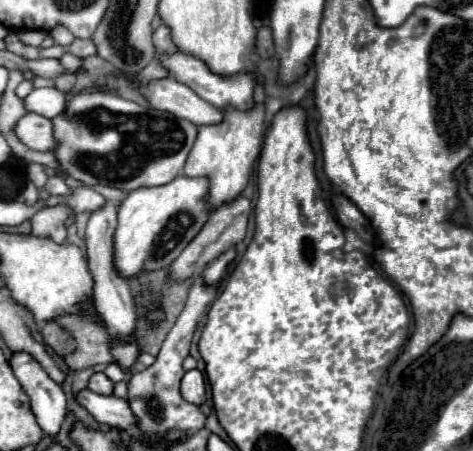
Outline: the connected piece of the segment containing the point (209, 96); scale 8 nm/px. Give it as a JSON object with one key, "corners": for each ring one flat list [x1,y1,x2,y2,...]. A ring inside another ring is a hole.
{"corners":[[174,52,174,54,162,54,160,56,160,64,170,72,170,76,182,84,188,84,188,88,192,88,202,100,210,102,212,106,216,108,222,108,226,104,232,104,234,108,240,108,240,110,248,110,252,108,252,92,254,92,254,80,252,76,248,74,236,74,236,76,216,76,208,70,208,66,194,58,194,56,188,56,188,54,182,54,182,52]]}

